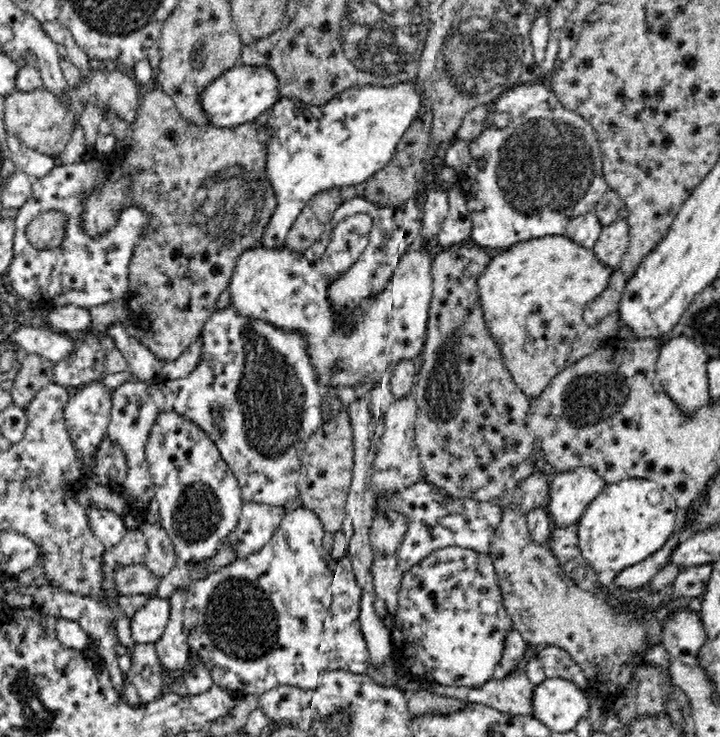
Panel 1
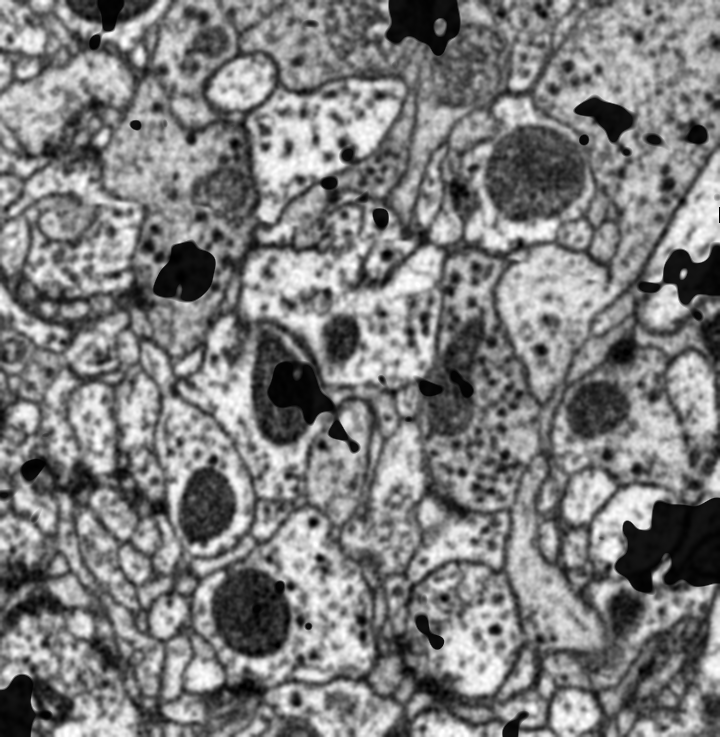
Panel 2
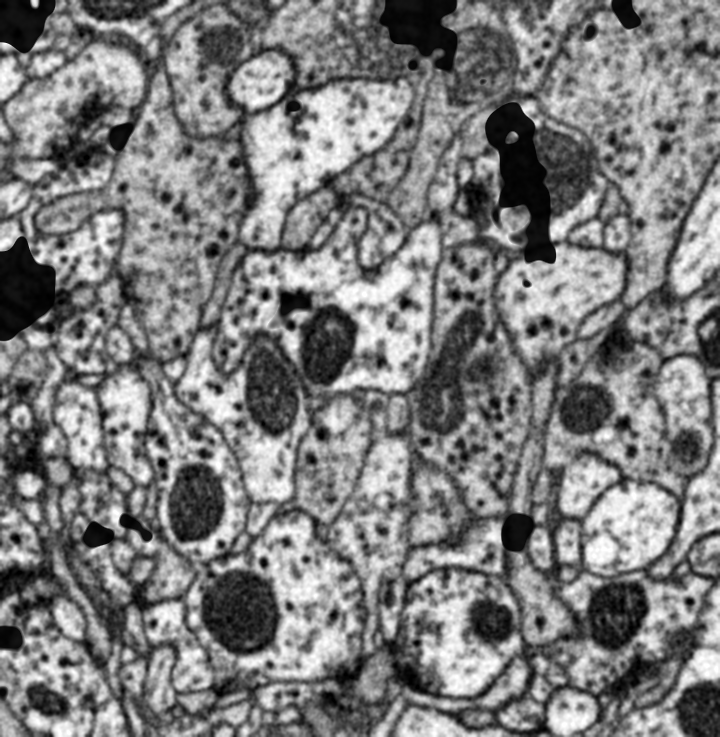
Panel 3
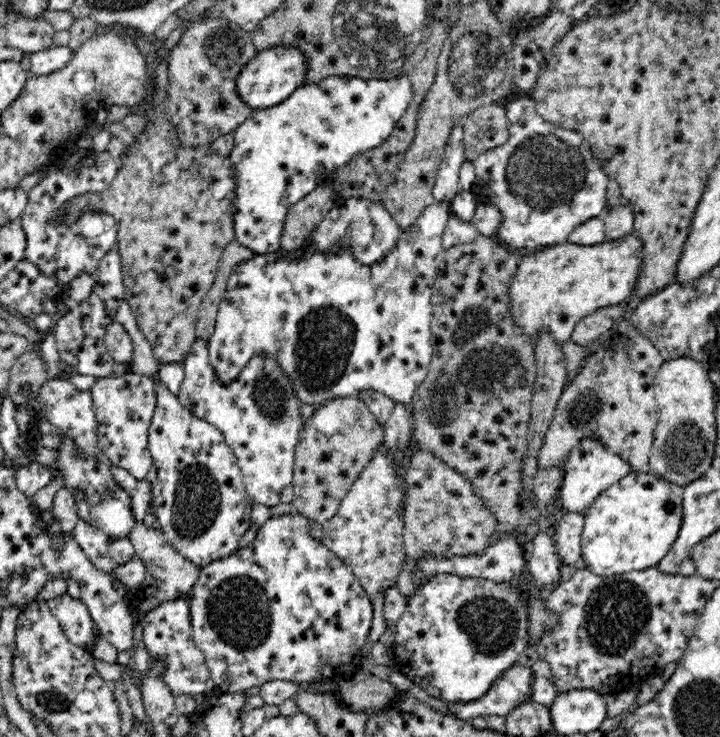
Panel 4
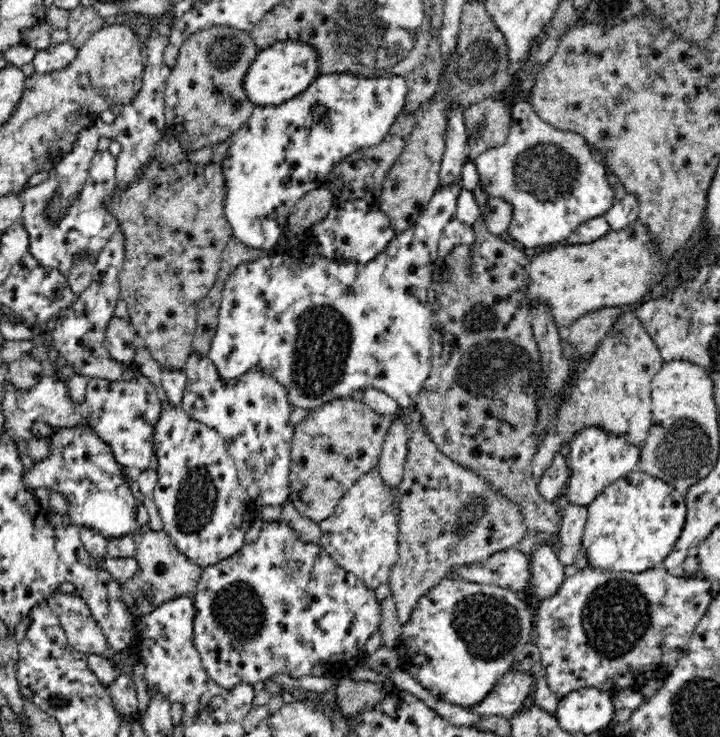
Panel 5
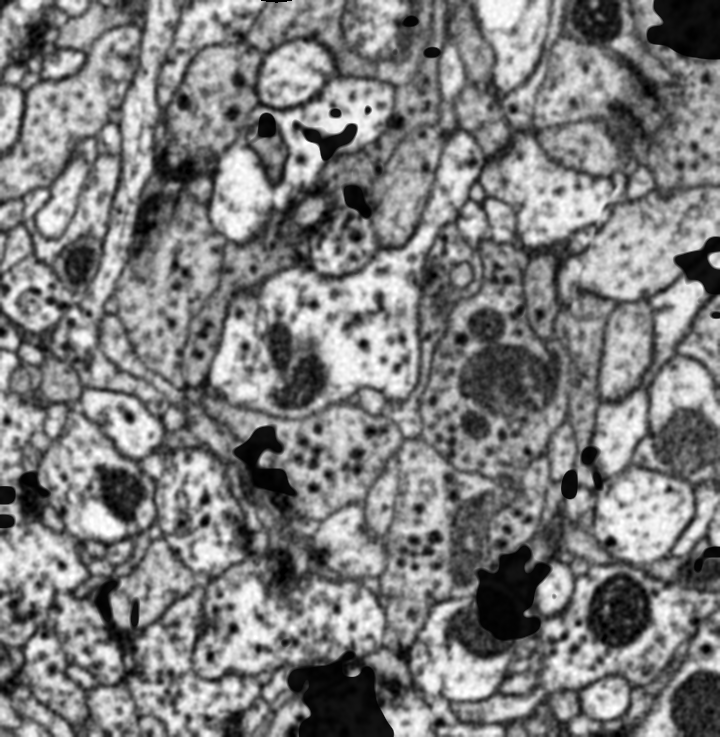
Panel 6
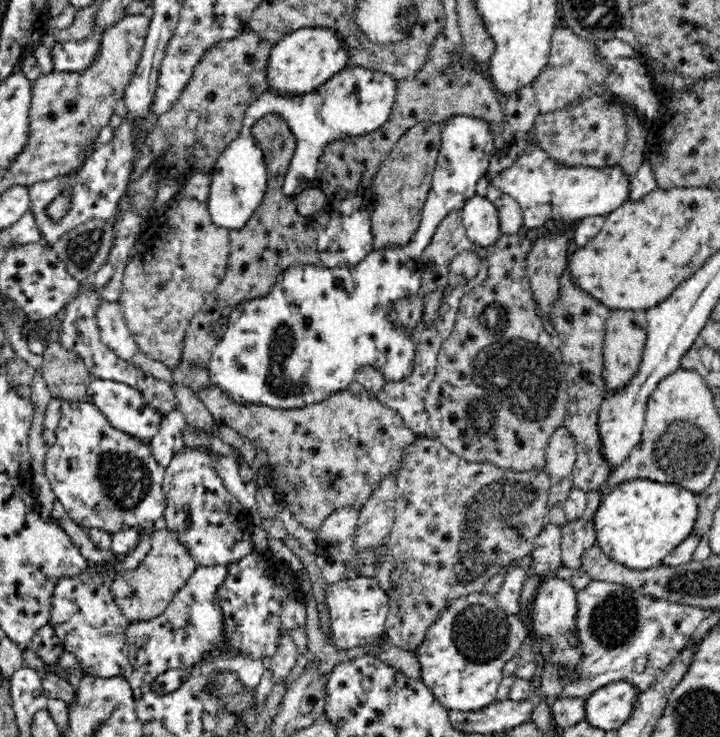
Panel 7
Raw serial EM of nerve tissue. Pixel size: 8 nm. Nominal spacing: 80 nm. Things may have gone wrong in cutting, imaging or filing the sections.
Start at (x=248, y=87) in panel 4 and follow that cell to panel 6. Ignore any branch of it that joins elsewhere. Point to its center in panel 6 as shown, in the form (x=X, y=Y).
(x=292, y=75)

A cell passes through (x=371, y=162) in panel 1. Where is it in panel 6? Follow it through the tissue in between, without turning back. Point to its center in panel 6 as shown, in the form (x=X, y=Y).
(x=350, y=115)

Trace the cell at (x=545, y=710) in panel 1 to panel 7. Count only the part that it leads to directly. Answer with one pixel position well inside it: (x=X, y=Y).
(x=608, y=707)

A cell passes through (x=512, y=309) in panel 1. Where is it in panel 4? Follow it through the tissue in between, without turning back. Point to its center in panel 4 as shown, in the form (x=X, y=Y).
(x=552, y=290)

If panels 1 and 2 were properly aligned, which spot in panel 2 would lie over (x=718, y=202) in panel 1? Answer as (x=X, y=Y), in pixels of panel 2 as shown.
(x=707, y=209)

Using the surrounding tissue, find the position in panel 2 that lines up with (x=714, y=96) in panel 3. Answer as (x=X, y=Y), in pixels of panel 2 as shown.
(x=705, y=95)

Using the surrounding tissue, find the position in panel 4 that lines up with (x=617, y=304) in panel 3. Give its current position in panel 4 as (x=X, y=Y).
(x=617, y=304)

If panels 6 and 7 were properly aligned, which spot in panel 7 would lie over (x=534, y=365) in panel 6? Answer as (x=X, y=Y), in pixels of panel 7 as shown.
(x=537, y=356)

